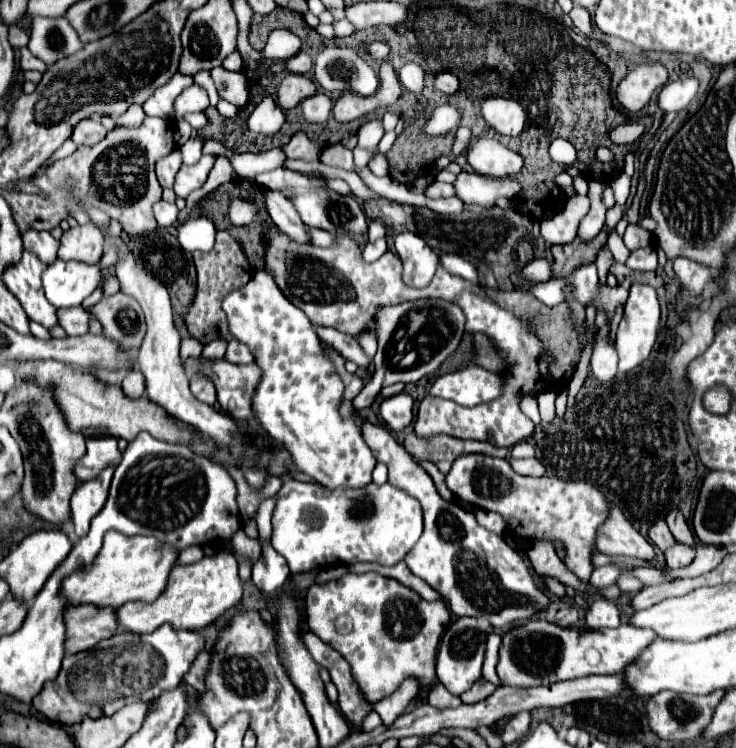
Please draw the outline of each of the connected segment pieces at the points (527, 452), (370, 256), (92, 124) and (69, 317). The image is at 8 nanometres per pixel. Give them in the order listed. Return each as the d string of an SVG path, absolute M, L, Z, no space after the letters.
M523 440L513 446L511 457L516 459L534 458L535 449L533 449L533 446L530 443Z
M385 237L377 239L374 242L368 242L365 245L365 249L363 249L363 259L369 261L369 263L376 261L387 249L387 240Z
M85 119L85 121L81 121L81 123L75 127L71 139L73 139L77 145L93 147L93 145L97 145L105 135L107 135L107 131L105 131L105 127L101 125L99 119Z
M69 307L65 311L59 309L57 317L67 335L85 335L89 331L89 313L83 307Z

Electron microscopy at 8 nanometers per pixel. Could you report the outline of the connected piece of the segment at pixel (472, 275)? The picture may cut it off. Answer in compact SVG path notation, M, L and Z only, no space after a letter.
M441 255L439 261L441 261L441 267L445 267L445 271L449 271L449 273L453 273L457 277L463 277L463 279L467 279L471 283L479 283L479 275L477 275L475 265L461 259L459 255Z

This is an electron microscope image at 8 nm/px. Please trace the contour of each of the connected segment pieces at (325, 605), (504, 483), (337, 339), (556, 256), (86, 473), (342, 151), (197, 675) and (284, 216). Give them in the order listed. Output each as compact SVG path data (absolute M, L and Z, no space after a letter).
M345 573L335 581L309 587L307 597L307 625L327 645L343 655L351 665L351 673L363 697L371 703L389 697L405 679L417 679L419 691L429 691L437 683L435 657L441 633L451 621L451 611L443 599L425 601L419 593L405 587L397 579L383 577L379 573Z
M461 455L447 473L447 487L459 499L499 513L507 521L507 529L517 535L517 539L539 539L549 543L563 543L565 547L565 567L575 573L581 581L589 581L593 573L593 543L597 527L609 515L609 501L593 485L583 481L563 481L555 475L525 477L511 469L507 459L495 459L487 455Z
M317 327L315 331L323 343L337 349L347 361L353 361L357 367L363 367L363 369L371 365L371 359L365 355L365 351L361 351L361 347L353 335L345 335L341 331L329 329L329 327Z
M603 229L591 243L579 243L577 237L569 244L551 246L553 255L552 277L569 276L577 267L593 263L599 247L605 243L607 231Z
M99 437L99 439L87 439L87 453L77 463L77 479L89 481L95 479L105 467L117 467L121 463L121 451L117 449L115 437Z
M343 145L327 147L321 153L321 163L329 165L329 167L339 167L339 169L345 169L345 171L351 171L355 167L353 165L353 153L351 153L351 149L347 149Z
M201 651L201 655L197 655L197 659L193 661L193 667L185 673L183 681L187 685L191 685L195 691L203 693L205 691L205 673L207 673L207 667L209 667L209 653Z
M267 191L265 193L265 205L267 211L271 215L271 219L275 221L275 225L295 243L311 243L307 225L301 221L301 217L297 215L297 209L293 207L293 203L283 197L279 191Z

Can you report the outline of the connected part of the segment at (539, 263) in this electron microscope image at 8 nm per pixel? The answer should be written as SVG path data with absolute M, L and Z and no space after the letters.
M533 259L522 269L526 283L541 283L551 279L551 263L545 259Z

